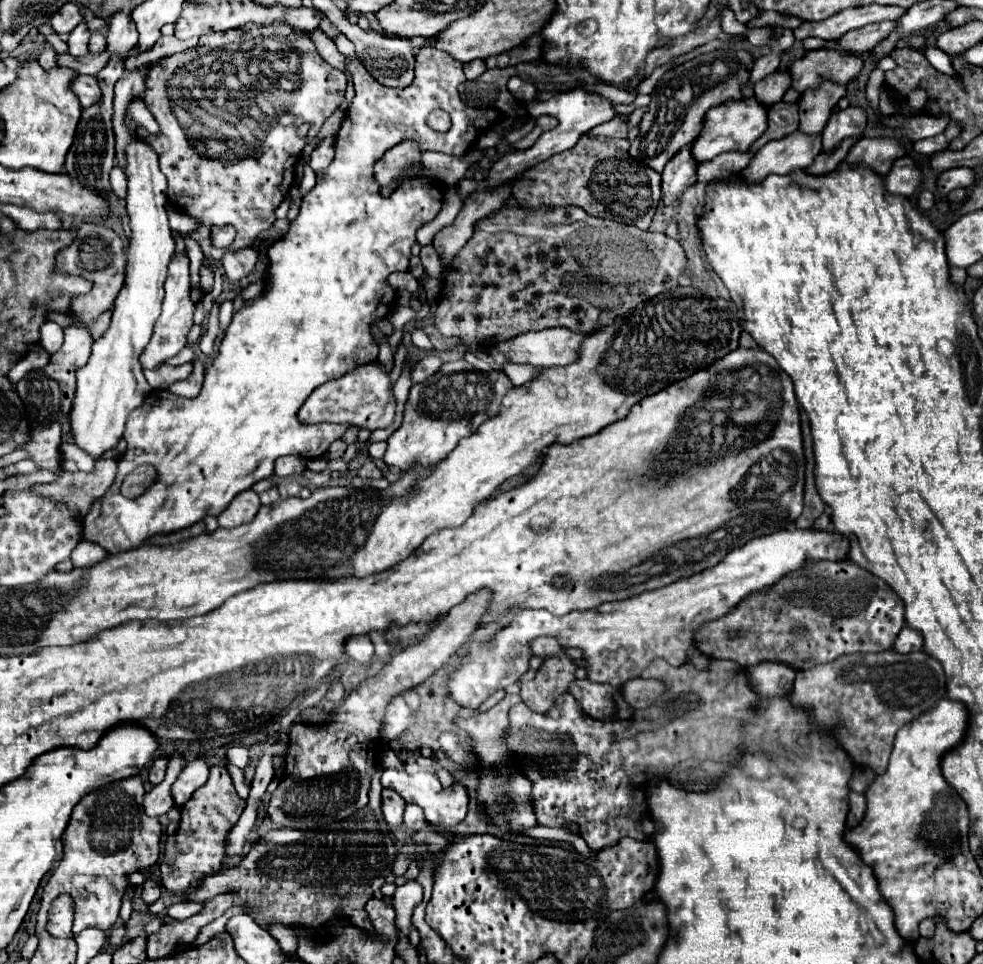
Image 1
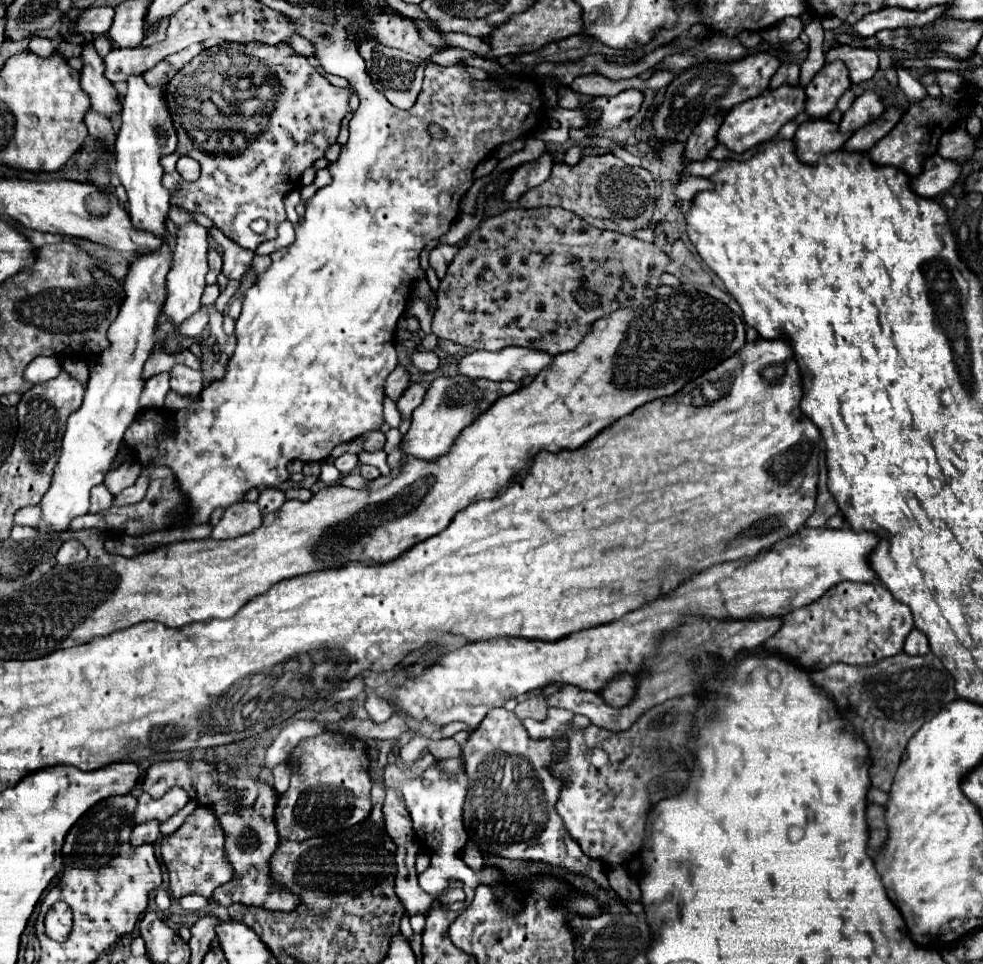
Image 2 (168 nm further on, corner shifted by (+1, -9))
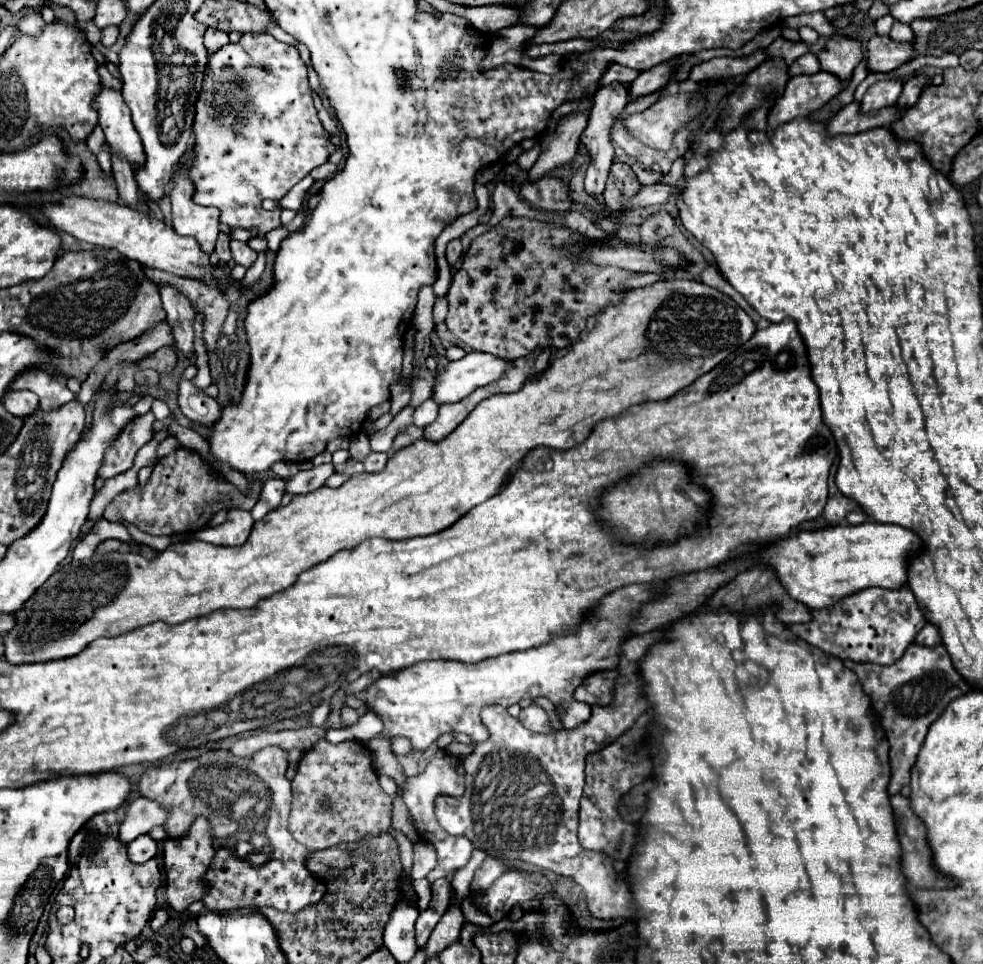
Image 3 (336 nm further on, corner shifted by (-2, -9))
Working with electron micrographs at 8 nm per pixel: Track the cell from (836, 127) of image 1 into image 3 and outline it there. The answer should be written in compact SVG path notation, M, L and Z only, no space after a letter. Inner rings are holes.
M878 81L866 91L860 103L860 113L870 113L870 111L884 109L884 107L892 107L896 105L896 99L900 93L902 93L900 81Z

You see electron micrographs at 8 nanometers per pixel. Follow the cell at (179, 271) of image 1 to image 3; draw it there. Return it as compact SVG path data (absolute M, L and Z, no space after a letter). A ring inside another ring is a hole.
M178 169L172 177L168 197L172 201L172 225L178 235L192 235L202 251L214 253L218 237L218 209L202 207L192 201L192 181L186 177L186 169Z

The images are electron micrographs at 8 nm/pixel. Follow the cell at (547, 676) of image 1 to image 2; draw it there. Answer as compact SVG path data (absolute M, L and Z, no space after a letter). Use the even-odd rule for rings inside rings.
M537 695L537 697L531 697L523 703L517 705L515 709L515 715L519 719L535 719L535 721L543 721L547 717L547 701L545 697Z

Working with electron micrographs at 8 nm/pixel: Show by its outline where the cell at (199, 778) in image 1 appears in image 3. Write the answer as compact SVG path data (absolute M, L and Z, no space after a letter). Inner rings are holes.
M138 797L130 803L126 817L120 825L120 841L130 843L138 835L150 833L152 827L162 825L166 819L168 819L168 811L164 811L164 807L160 807L160 803Z

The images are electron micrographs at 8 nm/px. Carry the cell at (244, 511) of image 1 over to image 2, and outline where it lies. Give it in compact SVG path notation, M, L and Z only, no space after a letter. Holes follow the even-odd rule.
M239 501L235 505L229 505L221 517L221 521L213 527L211 537L213 539L233 539L247 535L255 531L263 521L263 515L257 507L257 503Z

